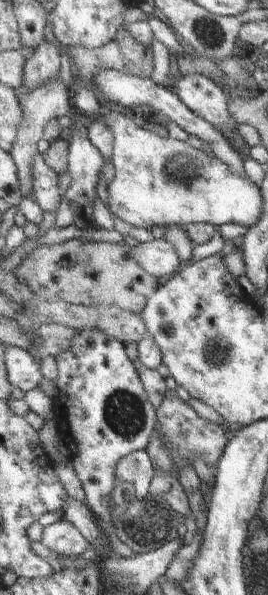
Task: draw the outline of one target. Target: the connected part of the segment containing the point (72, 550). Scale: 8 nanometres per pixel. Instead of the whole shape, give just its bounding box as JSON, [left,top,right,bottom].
[42,519,91,557]

